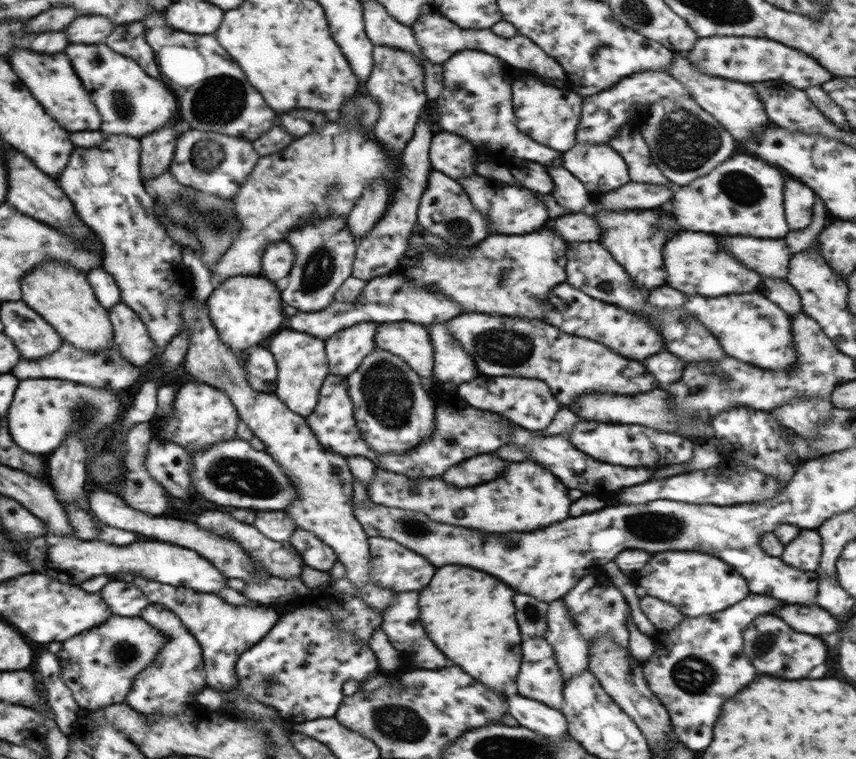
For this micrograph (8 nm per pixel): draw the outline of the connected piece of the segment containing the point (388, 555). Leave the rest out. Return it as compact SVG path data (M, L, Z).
M368 537L370 545L370 579L376 585L398 592L422 590L434 576L436 568L420 554L399 542L384 537Z

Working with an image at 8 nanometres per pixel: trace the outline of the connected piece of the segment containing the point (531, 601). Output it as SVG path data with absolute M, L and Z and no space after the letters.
M516 594L516 620L522 634L528 637L545 638L548 630L548 604L544 600L531 597L529 594Z

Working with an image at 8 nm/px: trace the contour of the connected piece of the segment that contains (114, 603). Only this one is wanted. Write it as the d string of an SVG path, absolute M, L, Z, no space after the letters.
M116 580L110 582L102 592L106 606L112 609L112 614L123 617L138 617L143 609L151 604L149 598L142 594L140 588L136 588L134 584Z

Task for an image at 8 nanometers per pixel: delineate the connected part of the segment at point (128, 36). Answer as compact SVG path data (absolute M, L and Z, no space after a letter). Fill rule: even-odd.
M140 22L128 24L128 26L120 25L114 34L110 34L106 38L108 46L116 46L116 50L120 50L120 54L126 54L128 58L136 58L136 62L140 62L149 75L162 80L163 73L158 70L158 62L155 51L152 46L146 44L144 40L144 28Z

